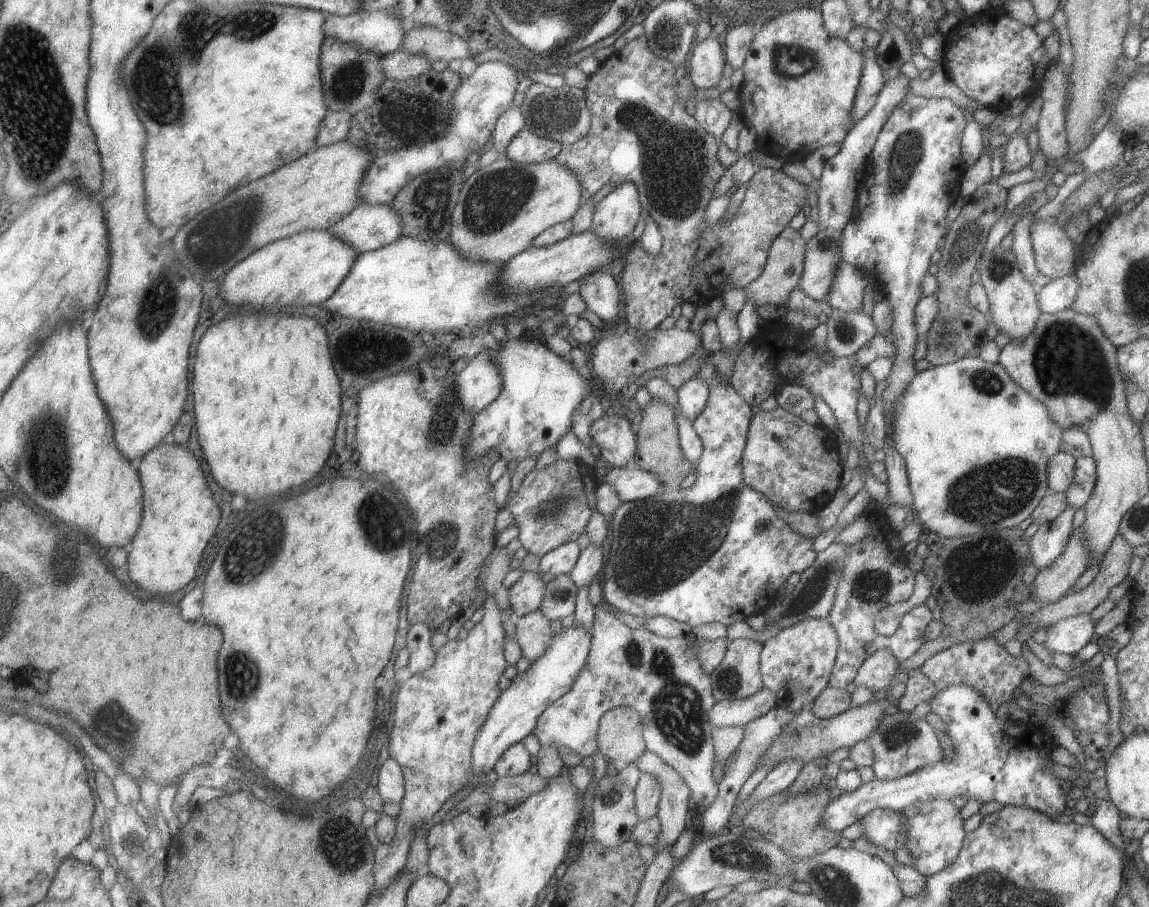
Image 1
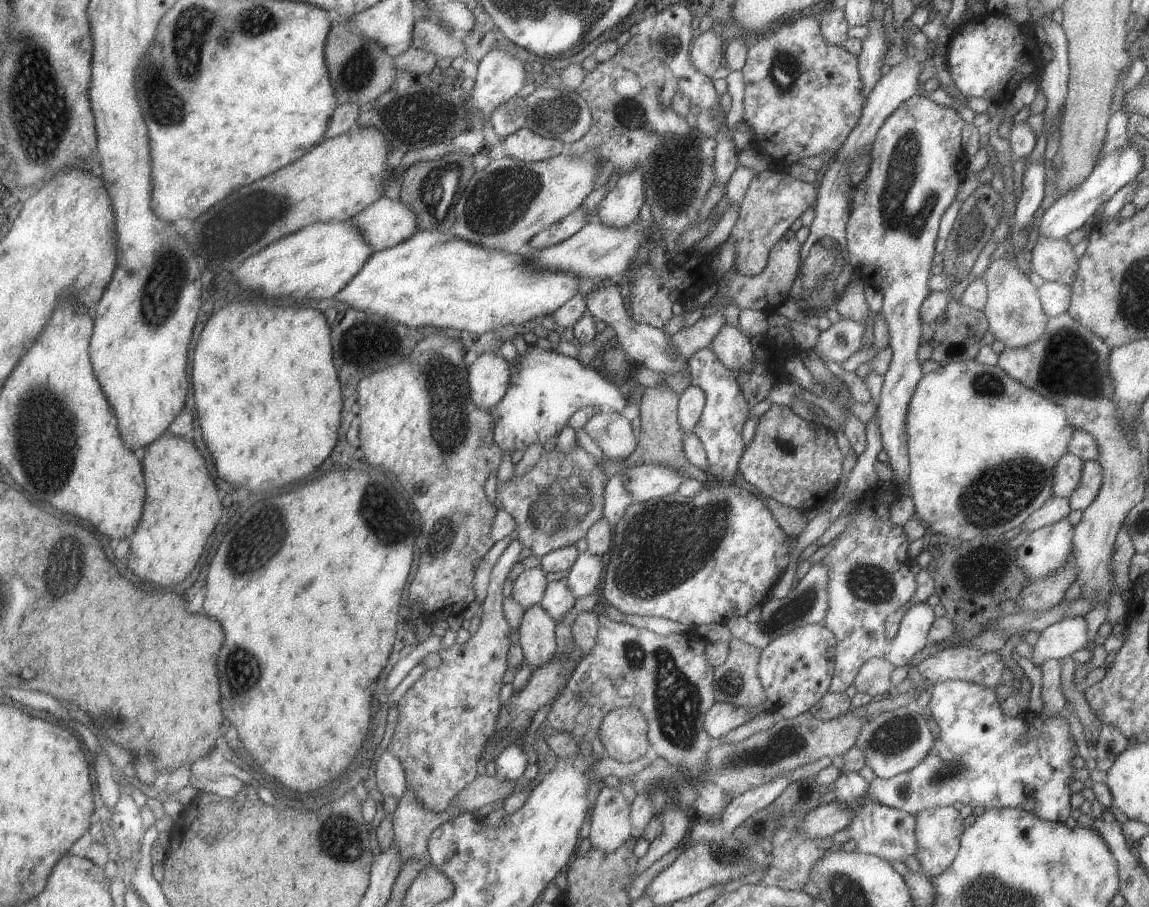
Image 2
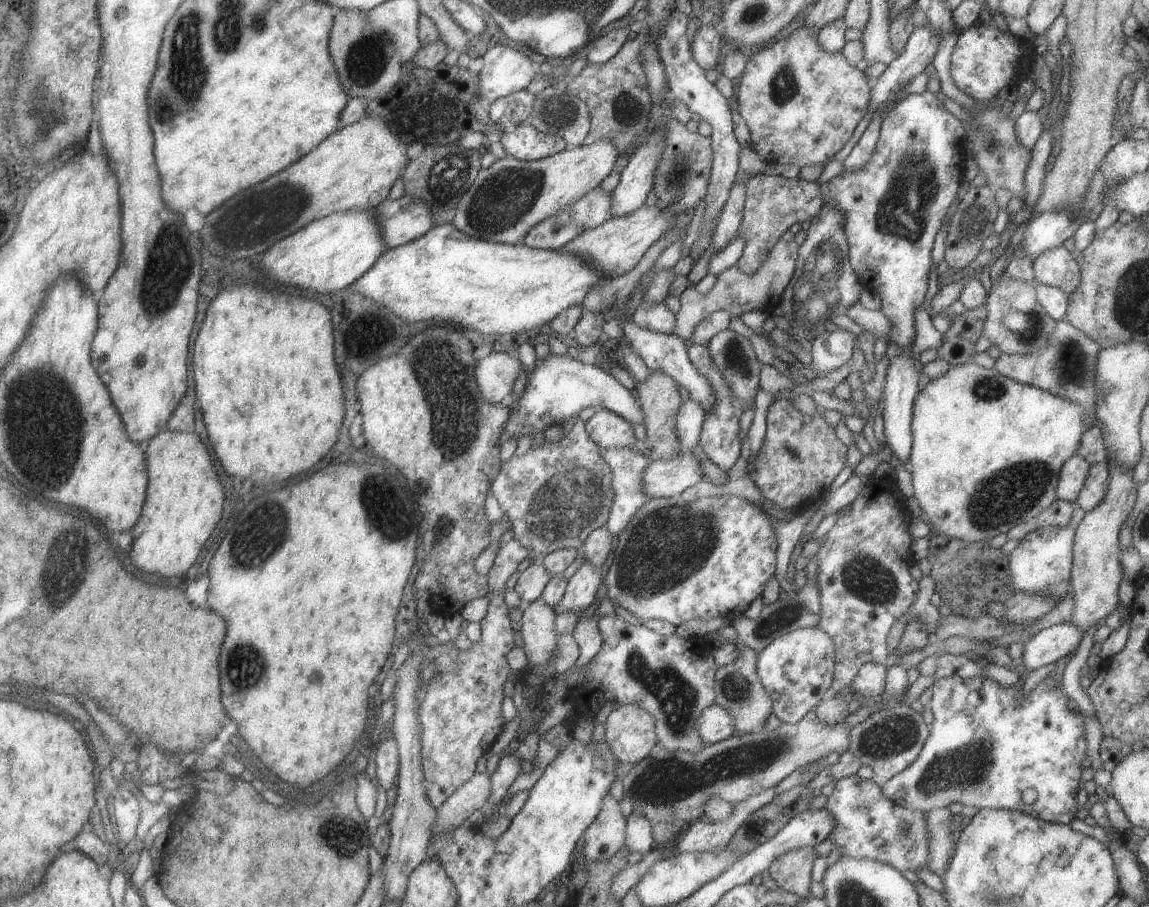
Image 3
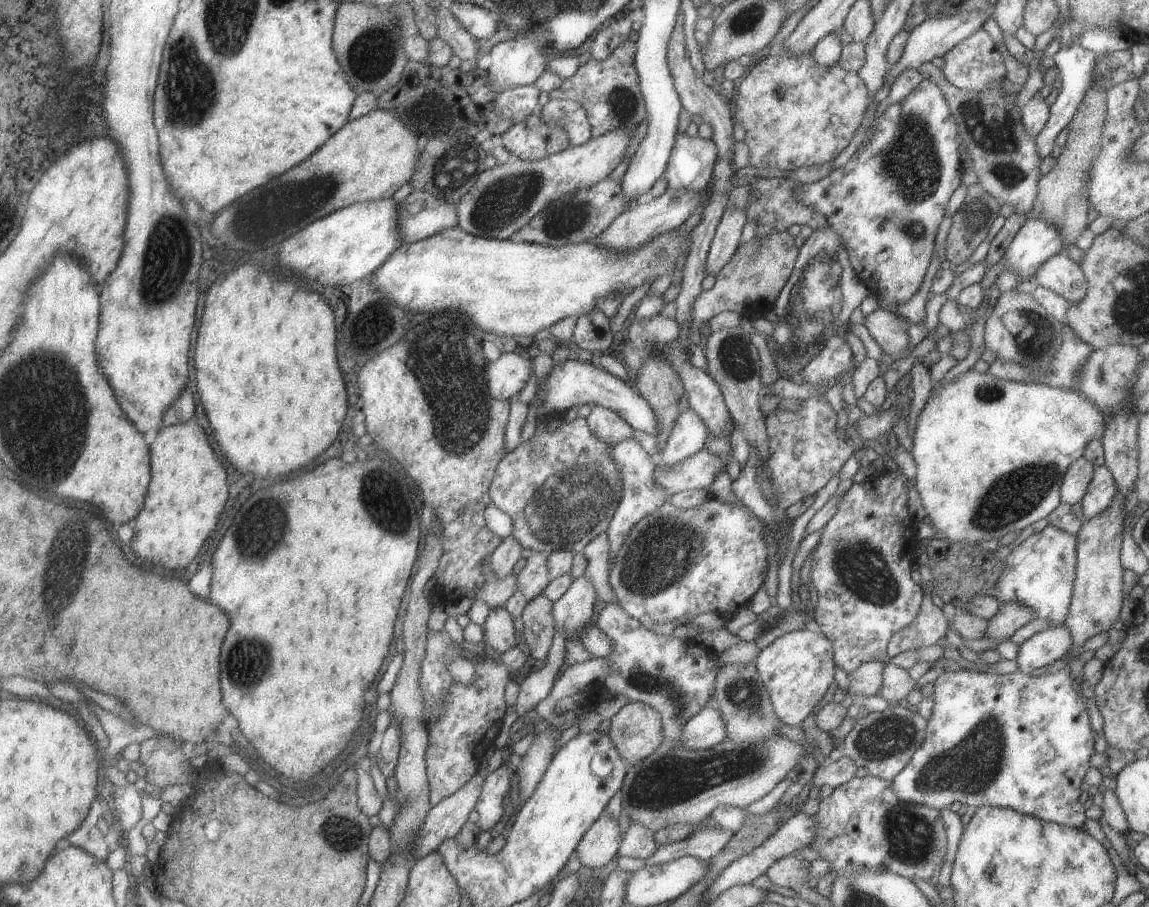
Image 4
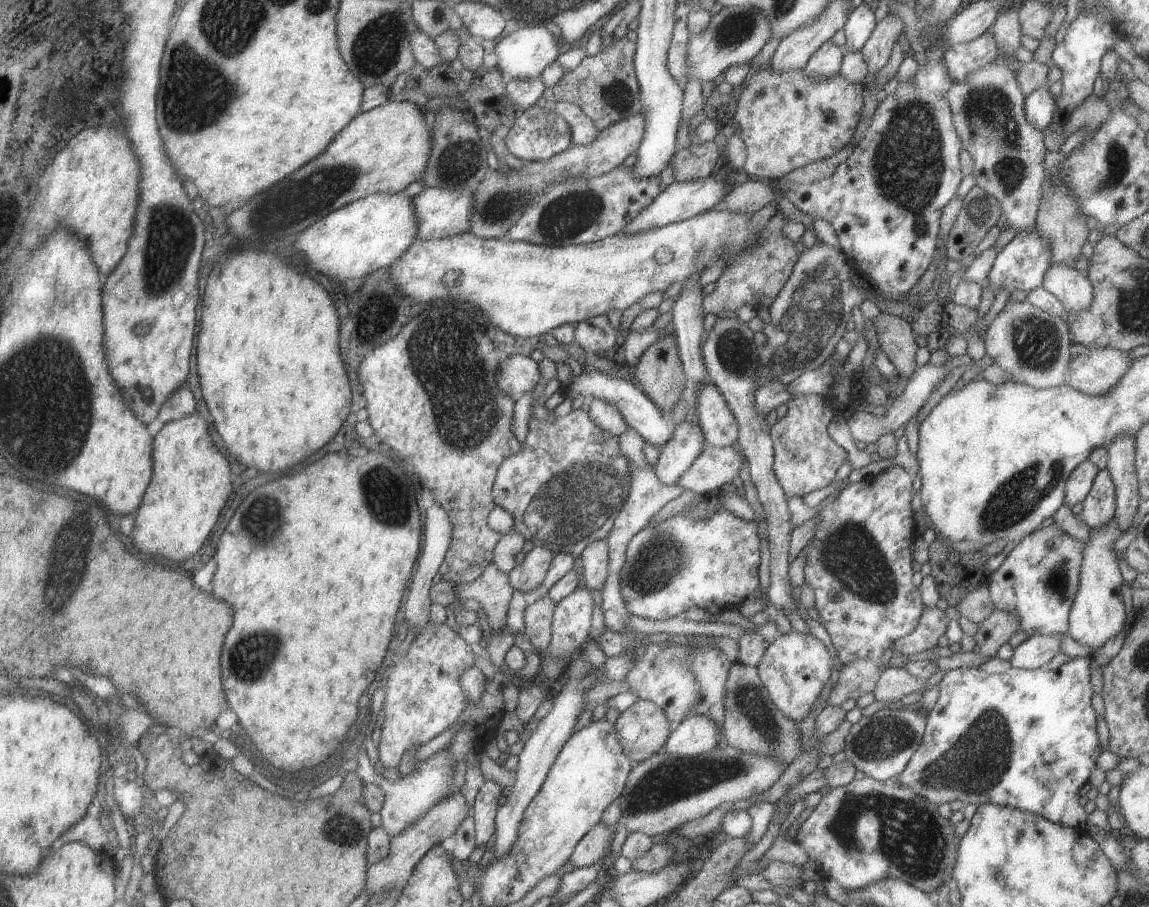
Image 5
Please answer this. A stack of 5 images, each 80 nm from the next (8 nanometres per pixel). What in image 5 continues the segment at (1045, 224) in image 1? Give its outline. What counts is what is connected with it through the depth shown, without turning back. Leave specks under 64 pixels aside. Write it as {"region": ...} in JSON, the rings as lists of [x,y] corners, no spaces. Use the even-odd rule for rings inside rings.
{"region":[[[1050,264],[1040,286],[1061,301],[1065,314],[1083,310],[1092,299],[1089,279],[1069,265]]]}

